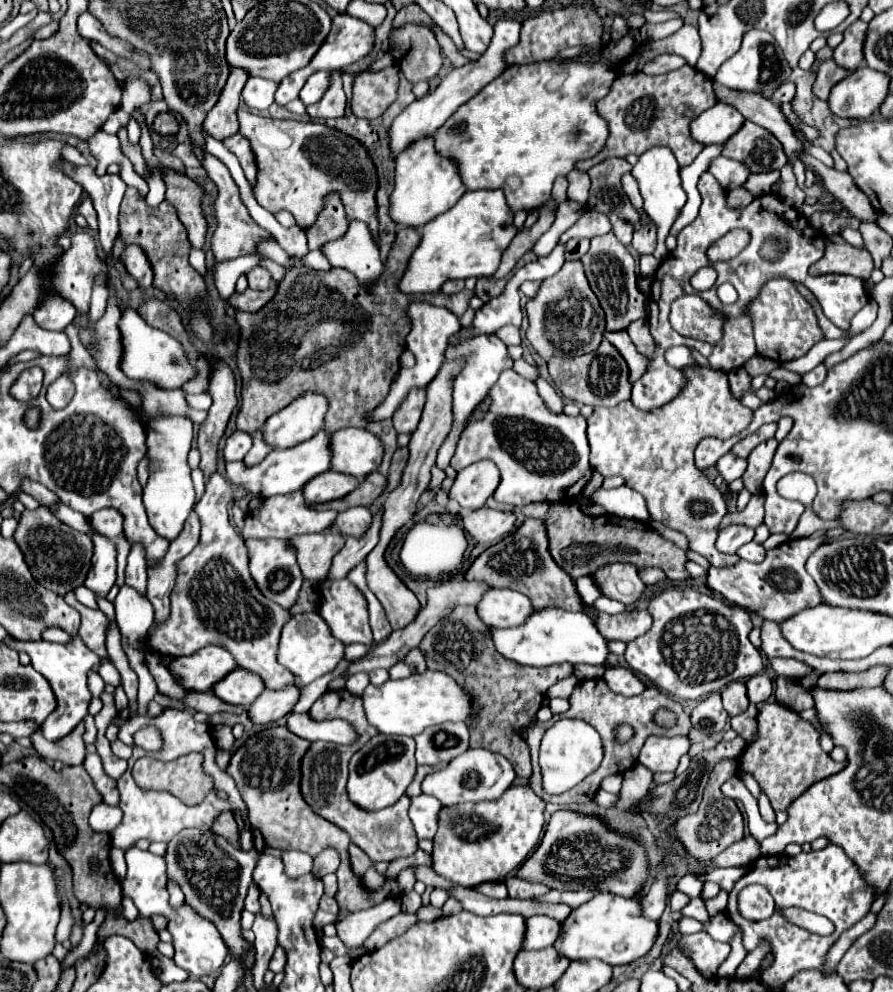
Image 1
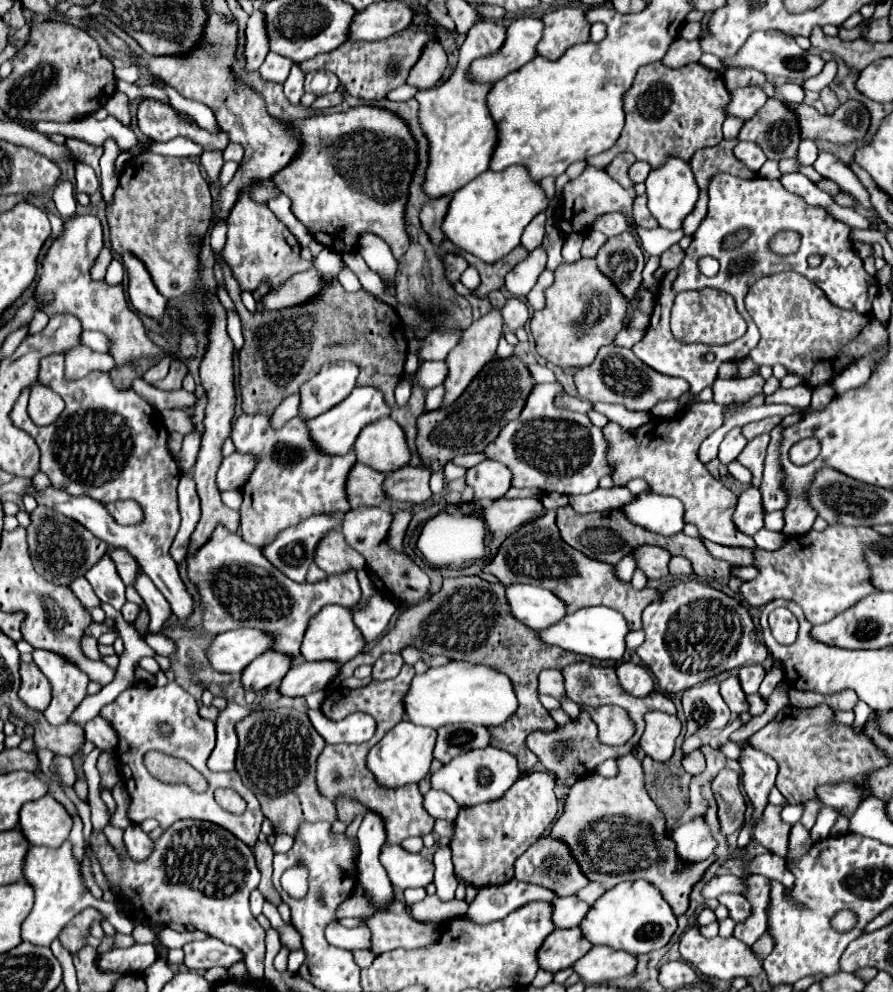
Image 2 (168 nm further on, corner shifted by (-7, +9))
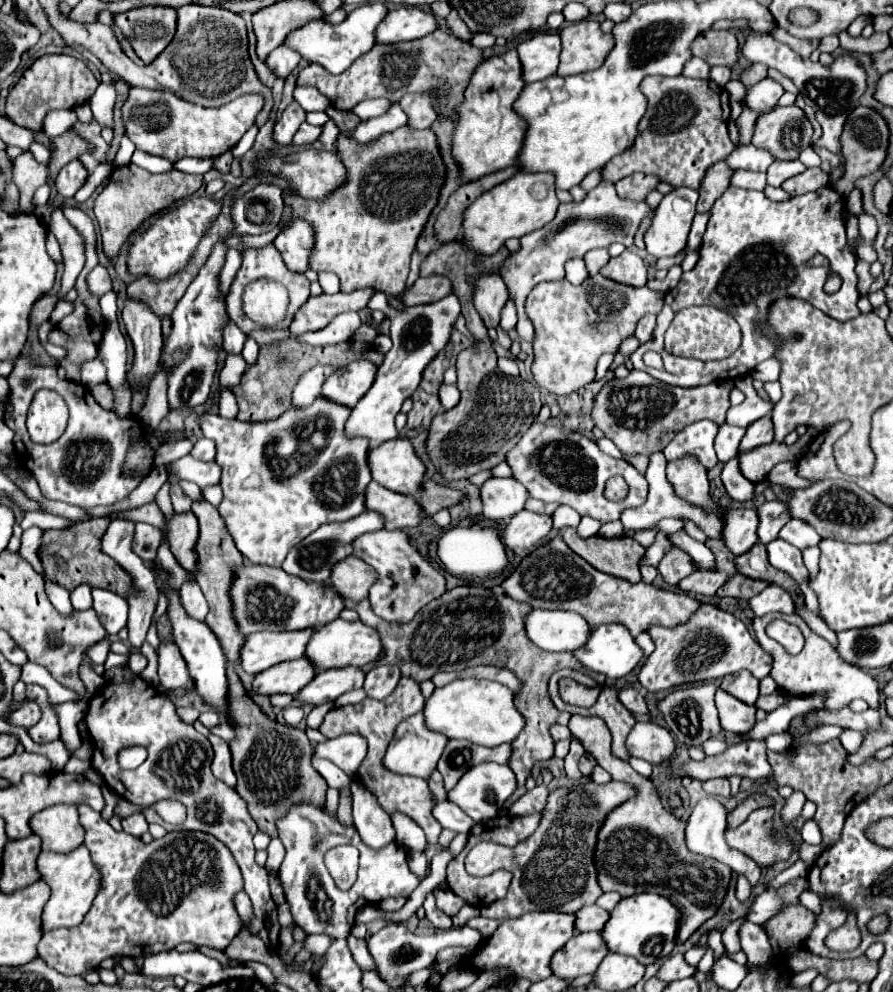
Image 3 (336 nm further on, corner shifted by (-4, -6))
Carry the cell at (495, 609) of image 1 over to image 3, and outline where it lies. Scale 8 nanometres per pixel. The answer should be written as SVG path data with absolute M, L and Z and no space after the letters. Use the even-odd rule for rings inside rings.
M531 610L525 618L529 640L549 652L573 652L589 638L589 624L575 612Z

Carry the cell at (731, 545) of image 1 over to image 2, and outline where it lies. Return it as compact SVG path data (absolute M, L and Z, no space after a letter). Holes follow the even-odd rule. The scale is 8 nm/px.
M748 487L738 497L734 523L742 533L748 533L748 535L756 535L756 531L764 527L764 507L762 507L760 491L756 487Z

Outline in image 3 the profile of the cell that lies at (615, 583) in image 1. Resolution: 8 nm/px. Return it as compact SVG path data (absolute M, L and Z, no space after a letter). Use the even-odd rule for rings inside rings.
M671 548L671 550L661 558L661 562L659 562L659 566L657 566L657 572L663 576L665 584L669 584L669 586L675 586L681 578L689 576L693 570L695 570L695 568L691 566L691 558L689 558L685 552L677 550L677 548Z

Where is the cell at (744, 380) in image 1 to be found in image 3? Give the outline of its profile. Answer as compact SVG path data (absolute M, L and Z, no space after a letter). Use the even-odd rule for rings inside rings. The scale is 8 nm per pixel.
M633 370L627 378L611 378L601 386L593 398L591 418L597 428L605 432L609 440L625 454L647 454L665 448L665 444L683 428L697 420L717 420L725 422L725 412L729 408L729 386L725 382L677 388L653 380L647 372Z

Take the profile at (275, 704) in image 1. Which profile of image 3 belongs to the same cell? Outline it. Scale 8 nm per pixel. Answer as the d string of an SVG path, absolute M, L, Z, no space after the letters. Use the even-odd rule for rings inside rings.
M335 668L329 672L317 672L315 678L297 694L299 704L319 706L323 702L335 702L341 694L361 688L365 674L361 668Z

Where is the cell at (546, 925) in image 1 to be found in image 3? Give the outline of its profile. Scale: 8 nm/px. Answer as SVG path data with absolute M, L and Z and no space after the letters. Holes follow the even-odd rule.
M595 904L585 906L575 912L575 930L577 932L601 930L605 926L605 920L609 920L609 912L605 912L603 908L597 908Z

